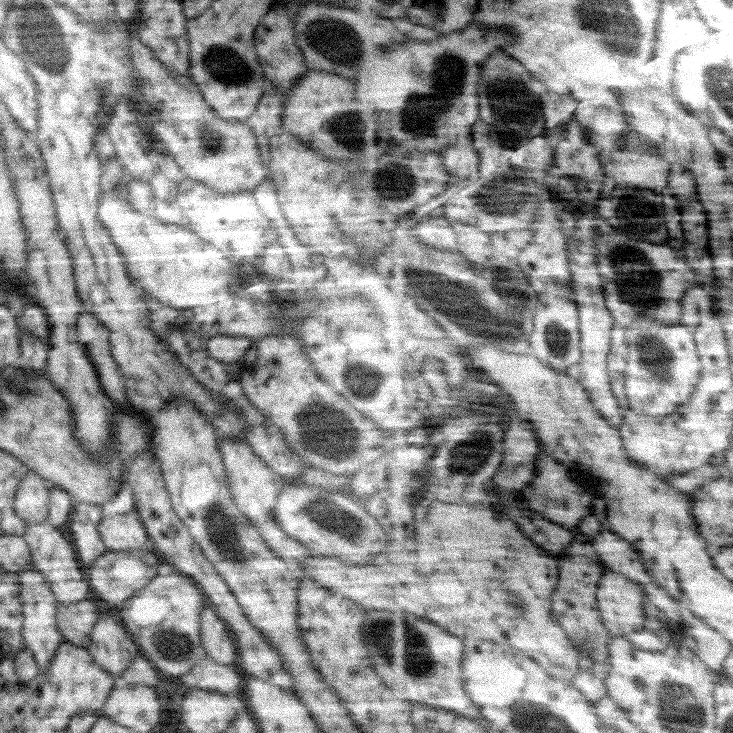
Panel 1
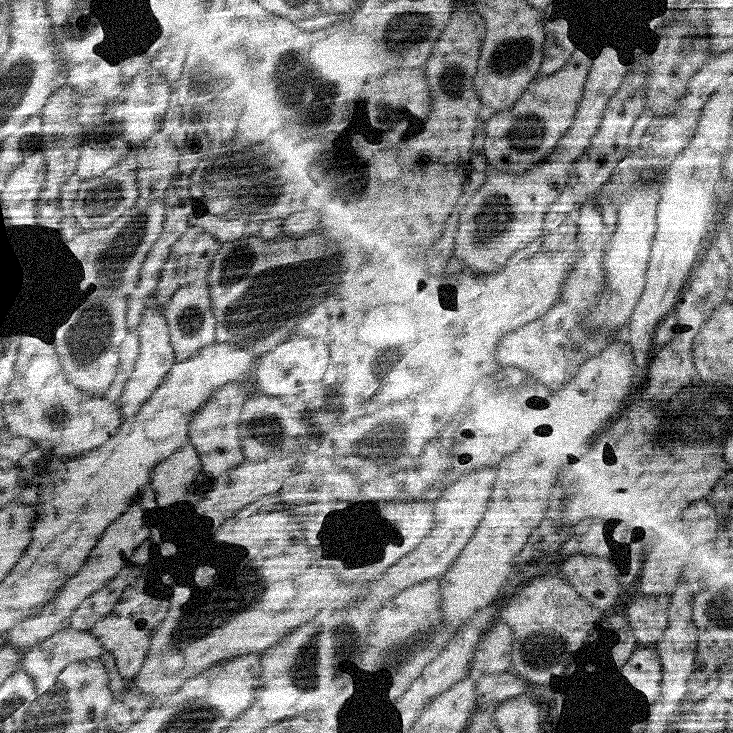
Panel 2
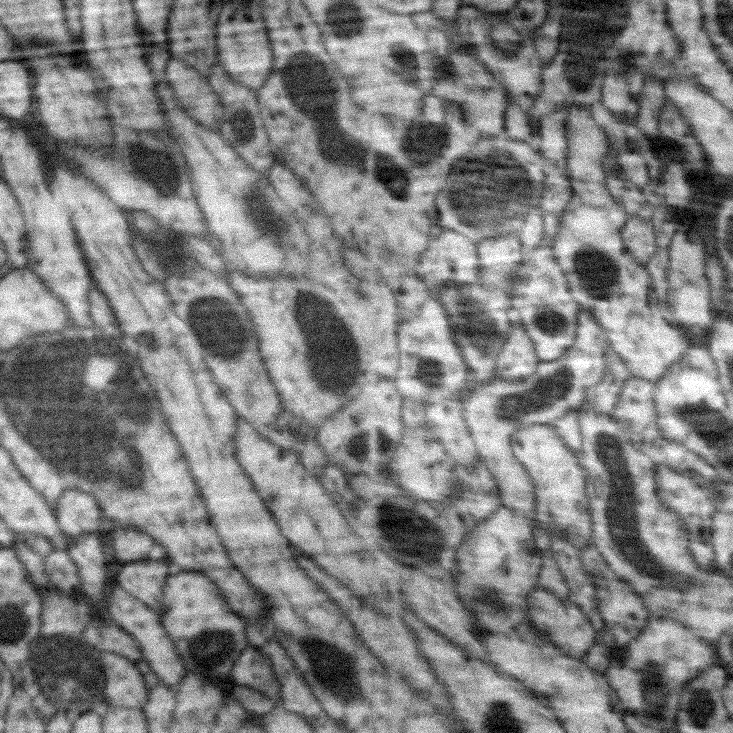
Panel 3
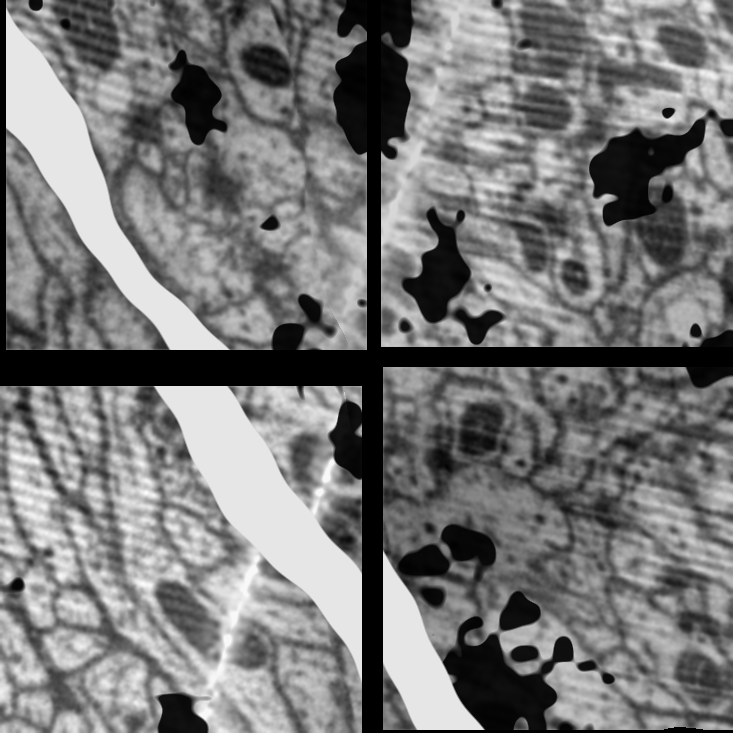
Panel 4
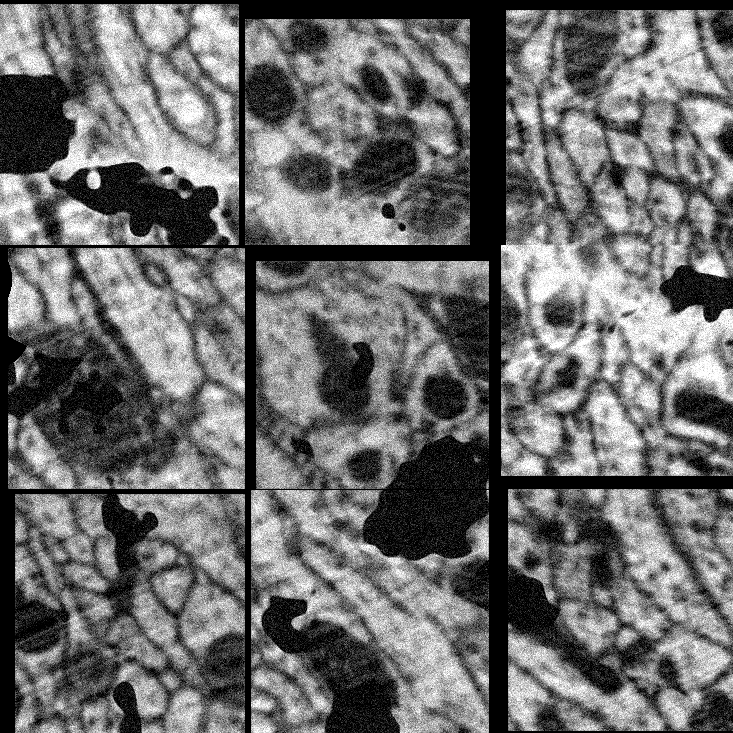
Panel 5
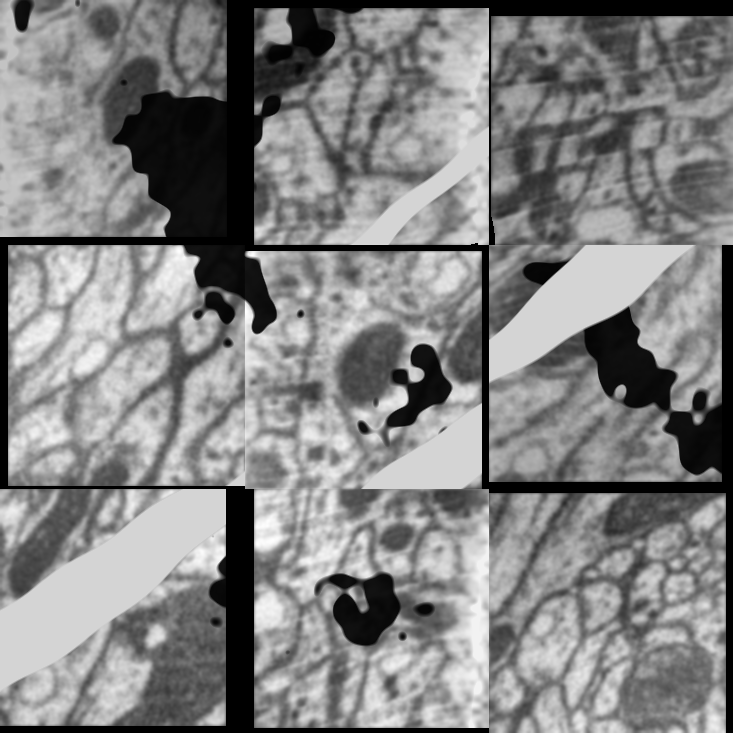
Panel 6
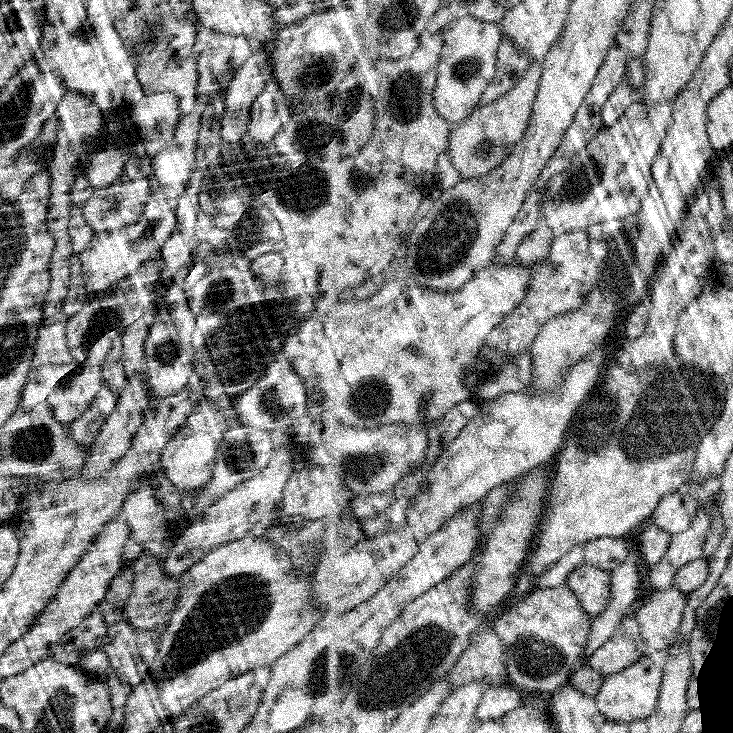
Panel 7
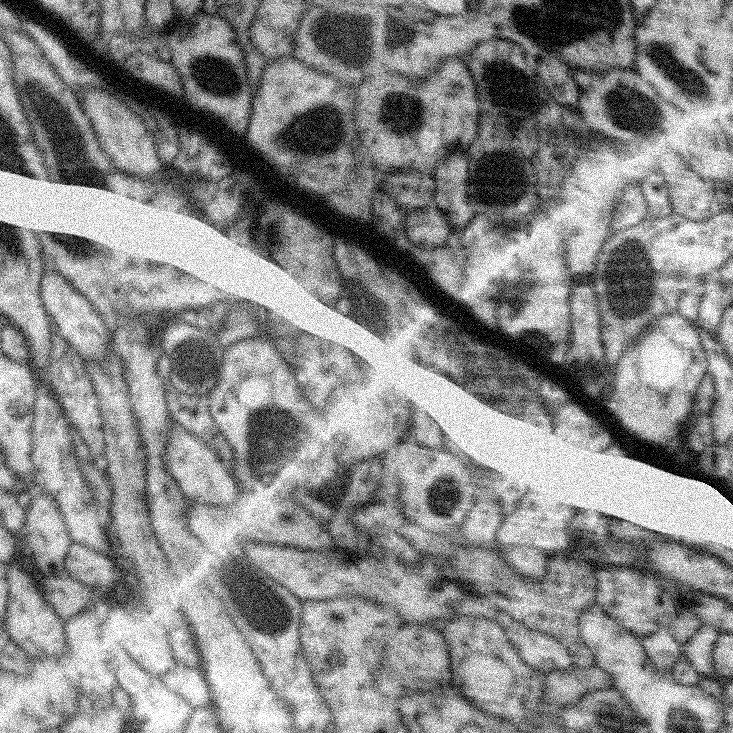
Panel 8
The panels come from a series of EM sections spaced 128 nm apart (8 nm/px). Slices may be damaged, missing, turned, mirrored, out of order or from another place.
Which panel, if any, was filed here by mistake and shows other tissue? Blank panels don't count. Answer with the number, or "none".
none

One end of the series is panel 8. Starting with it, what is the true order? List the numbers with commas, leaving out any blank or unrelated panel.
8, 4, 1, 2, 7, 5, 3, 6

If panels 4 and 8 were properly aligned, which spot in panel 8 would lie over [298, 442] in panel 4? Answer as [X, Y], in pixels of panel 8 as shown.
[264, 421]

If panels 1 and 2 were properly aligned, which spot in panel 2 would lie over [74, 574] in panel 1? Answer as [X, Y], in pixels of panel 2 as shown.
[651, 581]

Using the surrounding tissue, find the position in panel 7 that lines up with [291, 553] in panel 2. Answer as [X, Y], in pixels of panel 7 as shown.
[297, 567]

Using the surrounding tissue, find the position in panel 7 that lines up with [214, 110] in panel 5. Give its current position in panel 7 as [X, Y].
[468, 134]

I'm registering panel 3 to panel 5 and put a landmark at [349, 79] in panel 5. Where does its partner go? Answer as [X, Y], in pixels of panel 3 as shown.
[385, 61]

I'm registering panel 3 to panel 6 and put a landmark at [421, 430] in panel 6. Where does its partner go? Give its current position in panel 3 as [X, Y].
[279, 419]

